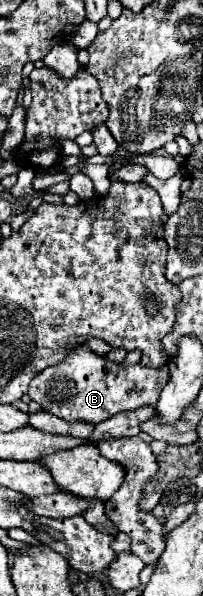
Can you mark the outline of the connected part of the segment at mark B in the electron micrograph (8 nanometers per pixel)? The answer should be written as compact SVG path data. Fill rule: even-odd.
M80 344L68 350L68 356L60 364L40 372L32 380L28 396L38 402L42 410L58 418L98 424L118 412L136 410L146 404L154 406L164 384L168 384L168 364L164 364L164 368L144 368L142 364L122 368L120 362L110 362L106 356L96 354L86 344Z

